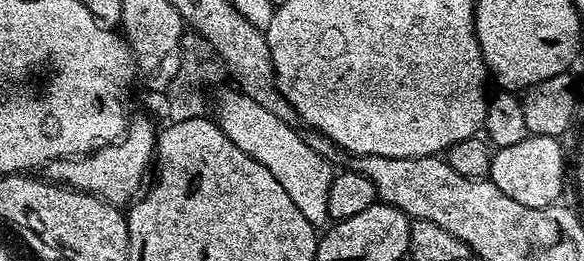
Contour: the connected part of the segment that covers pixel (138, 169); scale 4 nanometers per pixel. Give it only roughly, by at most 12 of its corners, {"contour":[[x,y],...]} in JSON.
{"contour":[[133,118],[114,143],[55,159],[51,182],[128,205],[154,163],[158,127]]}

